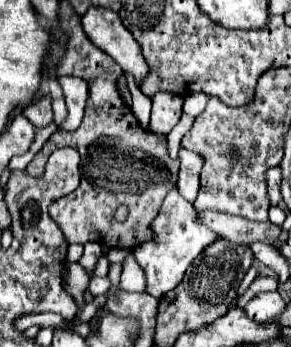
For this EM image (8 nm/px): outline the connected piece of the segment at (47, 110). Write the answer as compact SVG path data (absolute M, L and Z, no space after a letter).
M43 95L41 99L29 103L23 107L23 115L33 123L33 127L41 129L53 121L53 111L51 111L51 95Z

